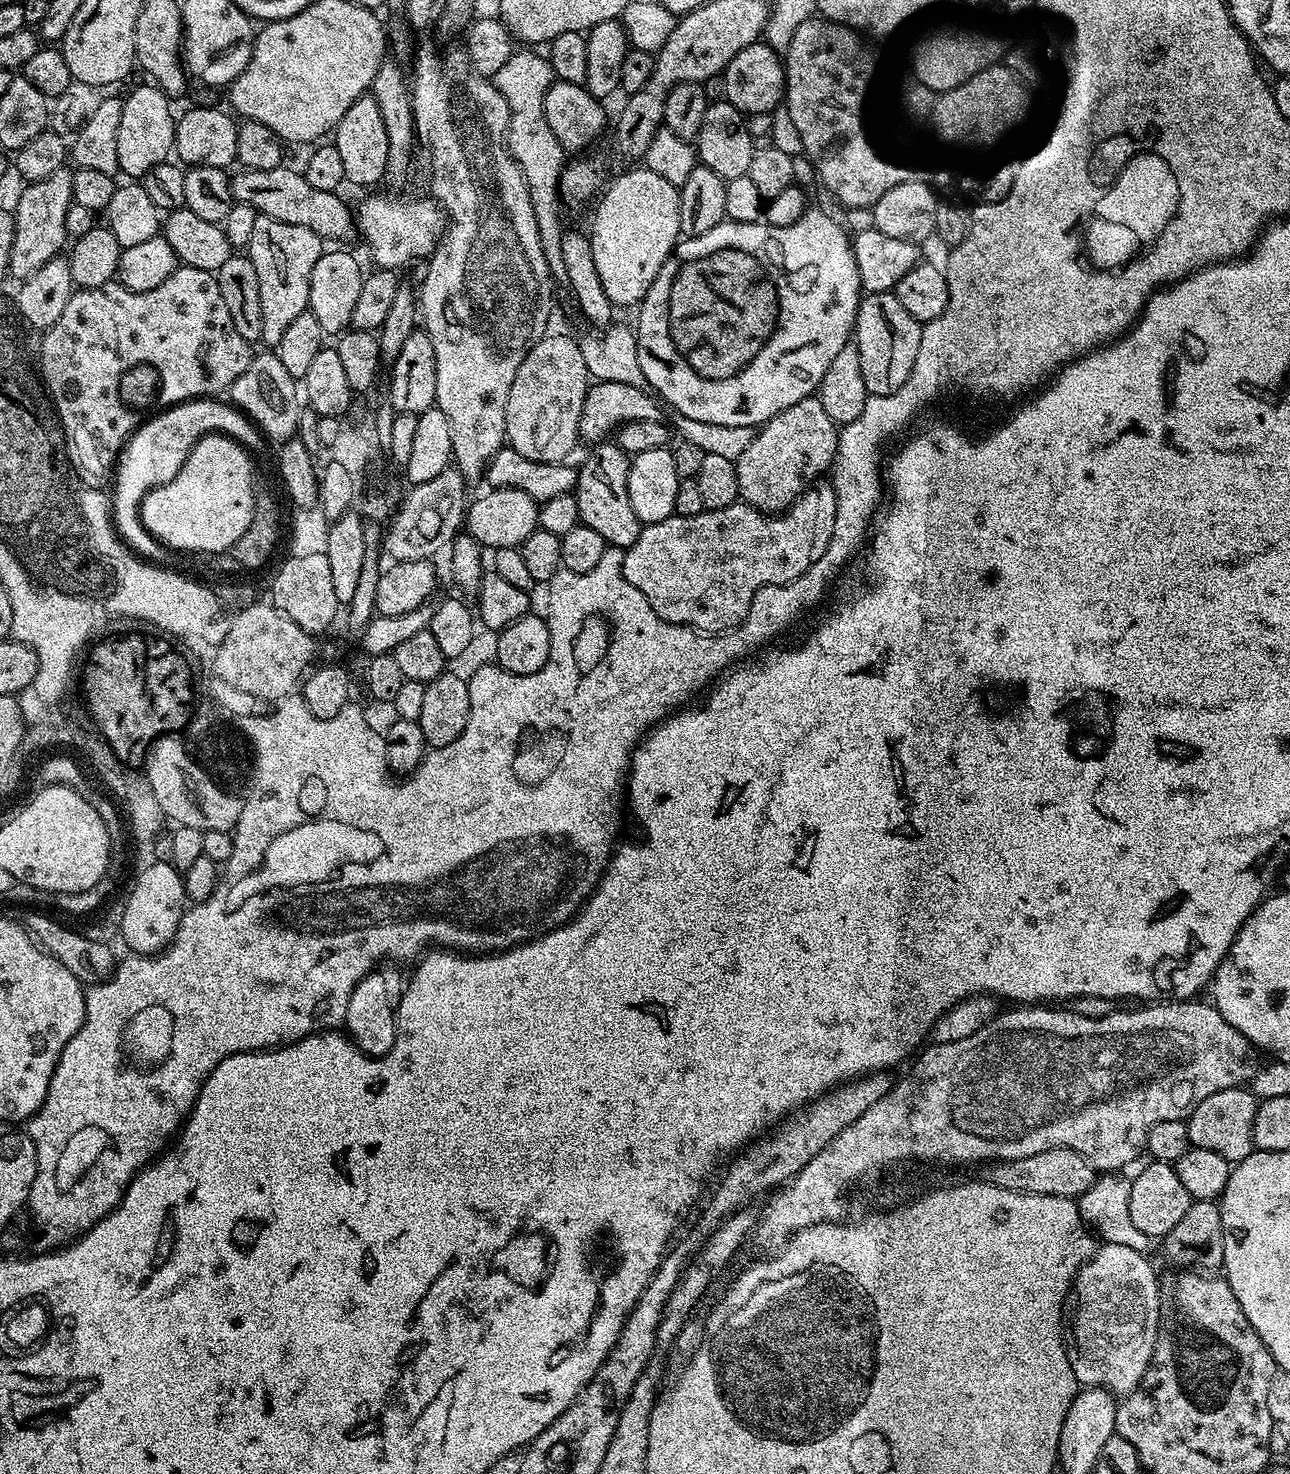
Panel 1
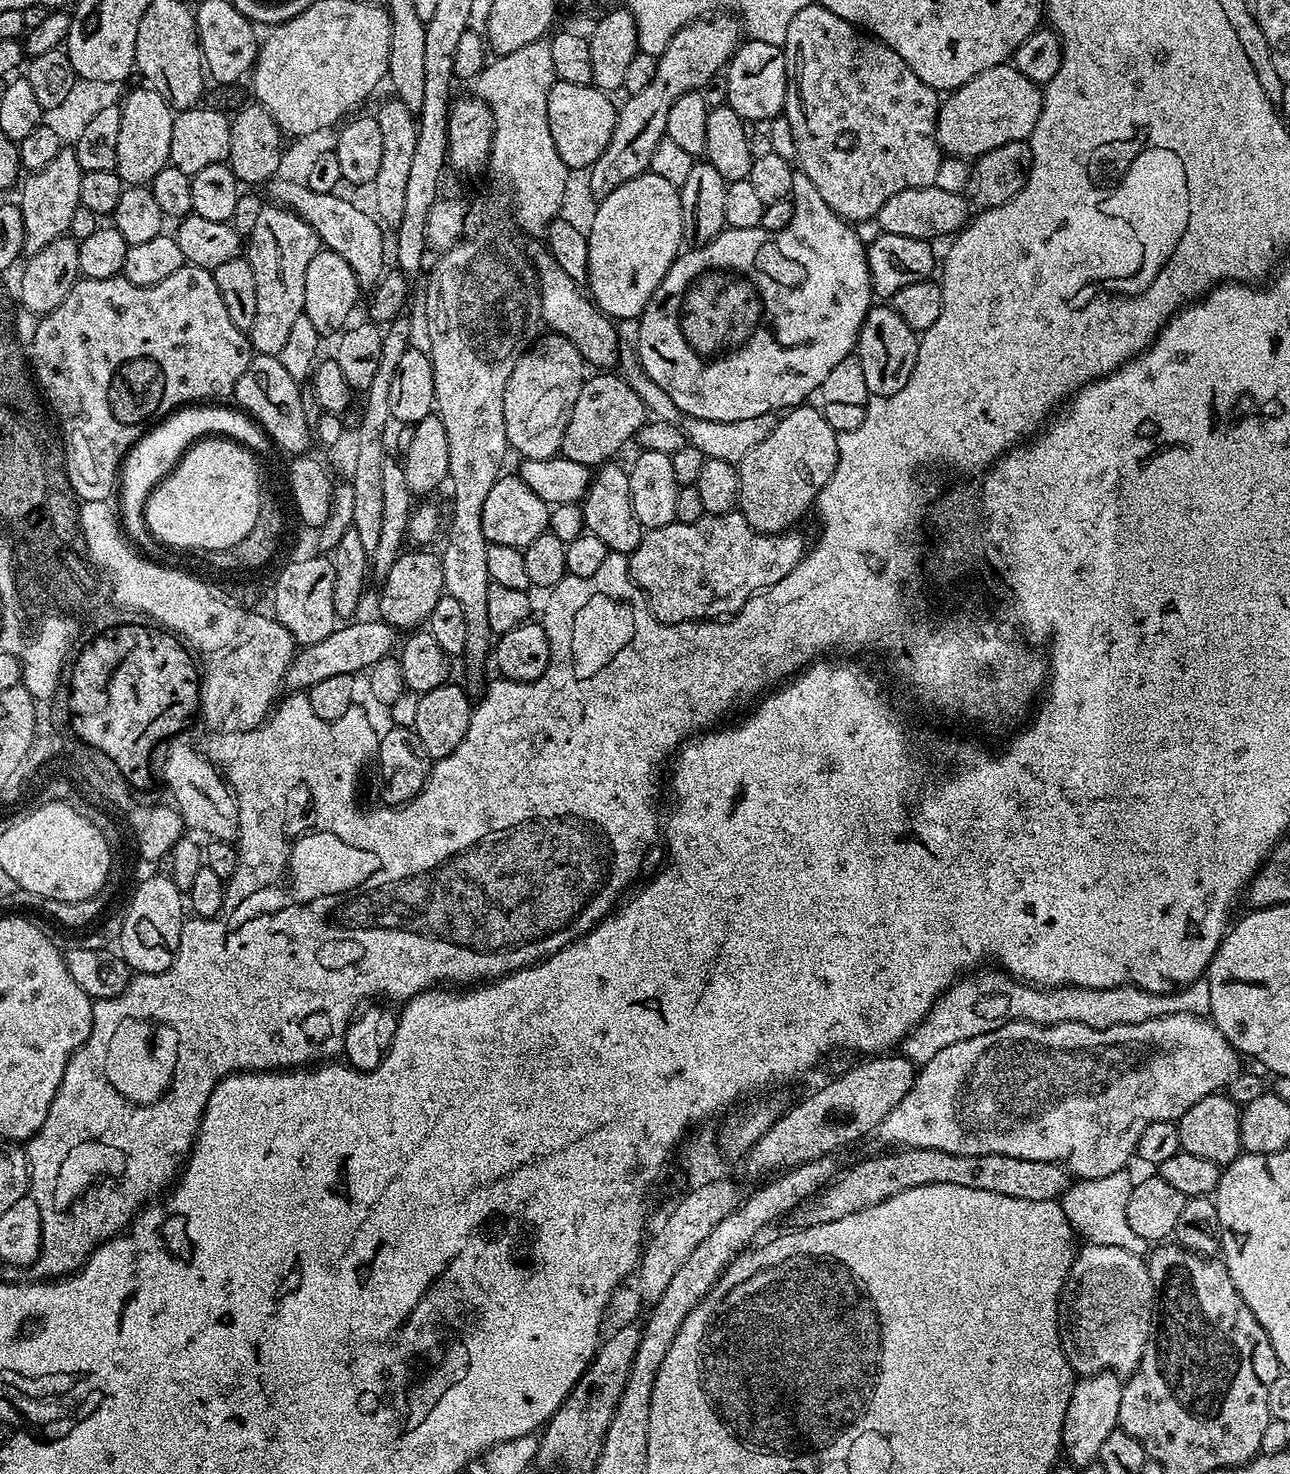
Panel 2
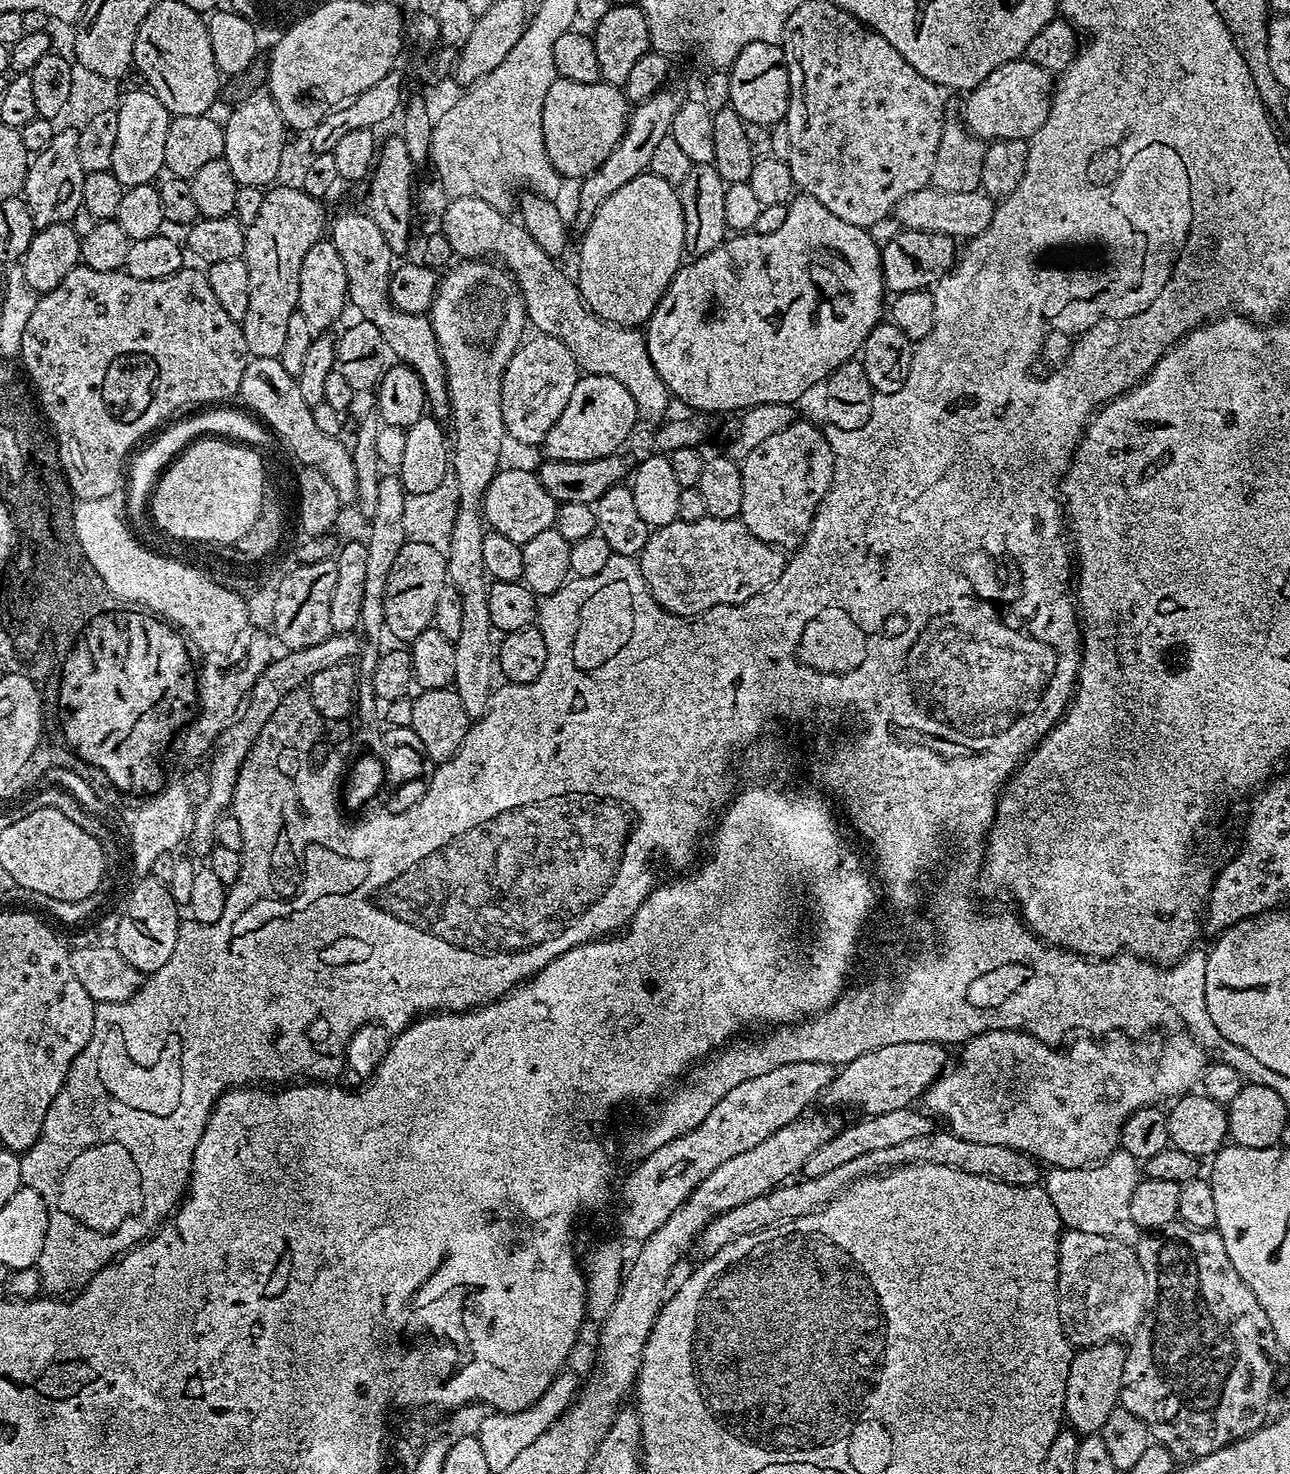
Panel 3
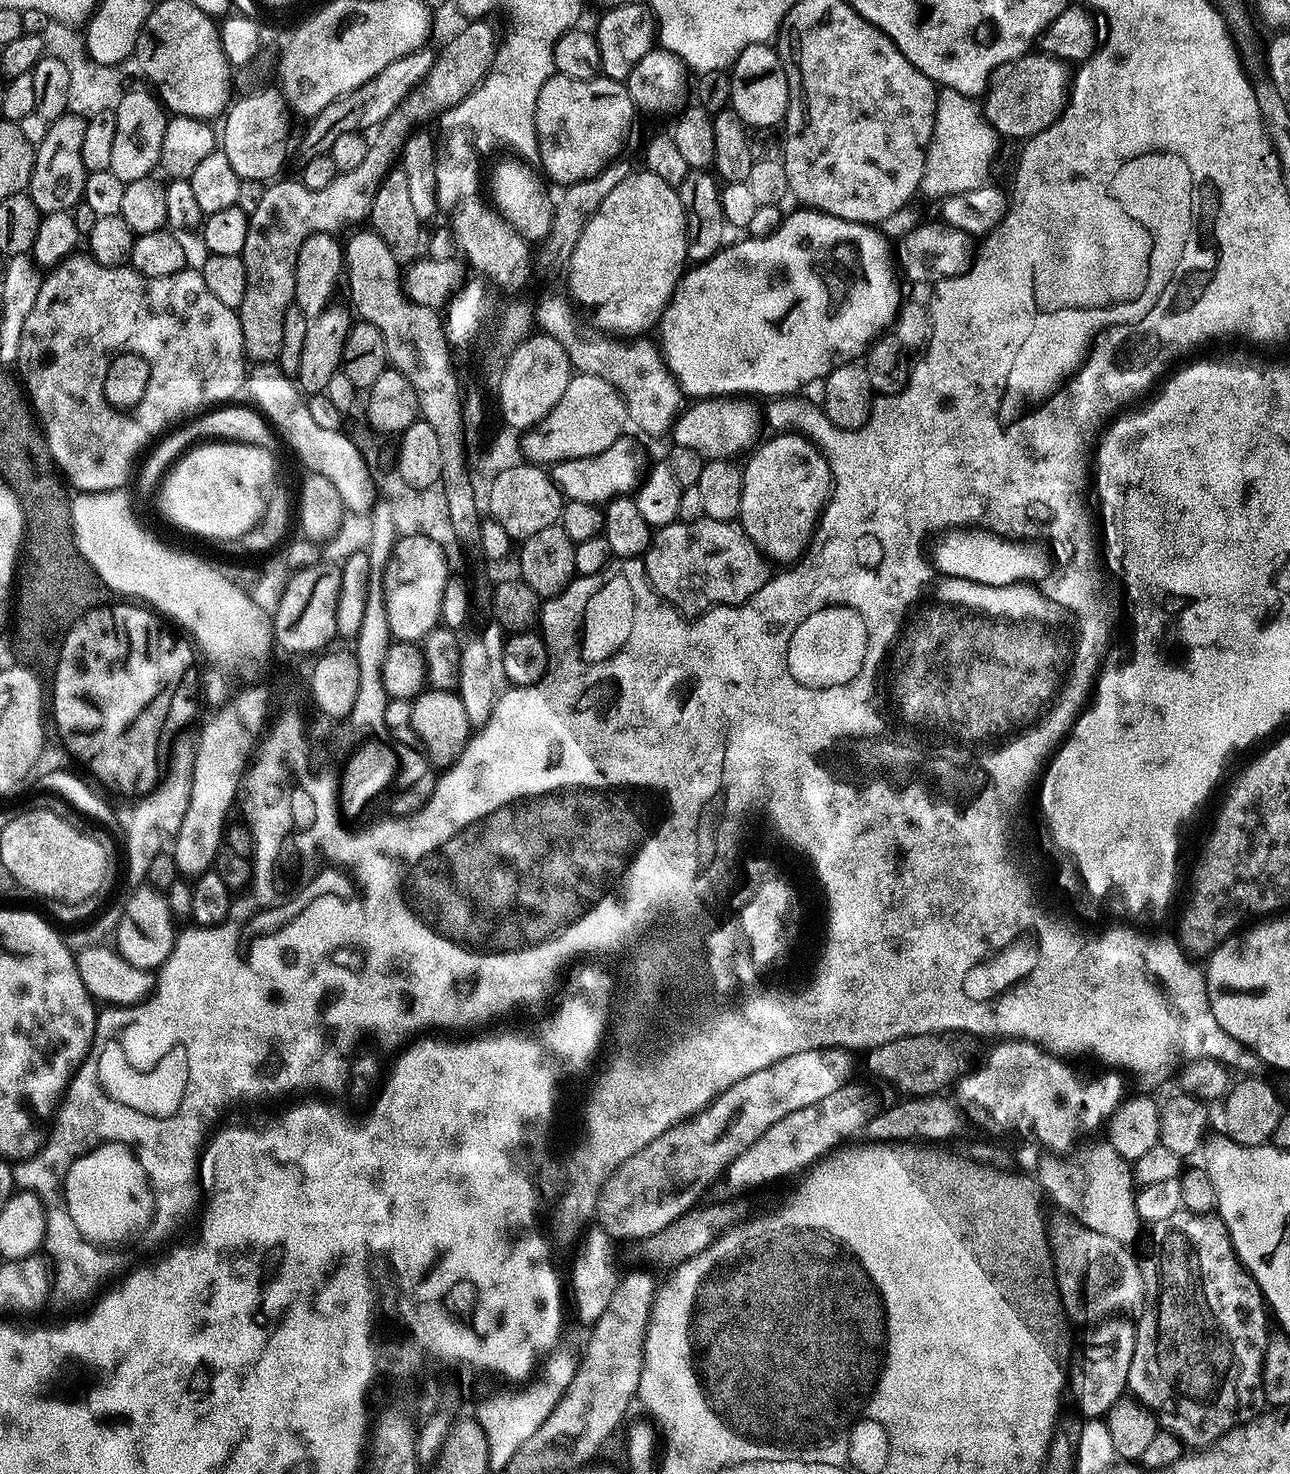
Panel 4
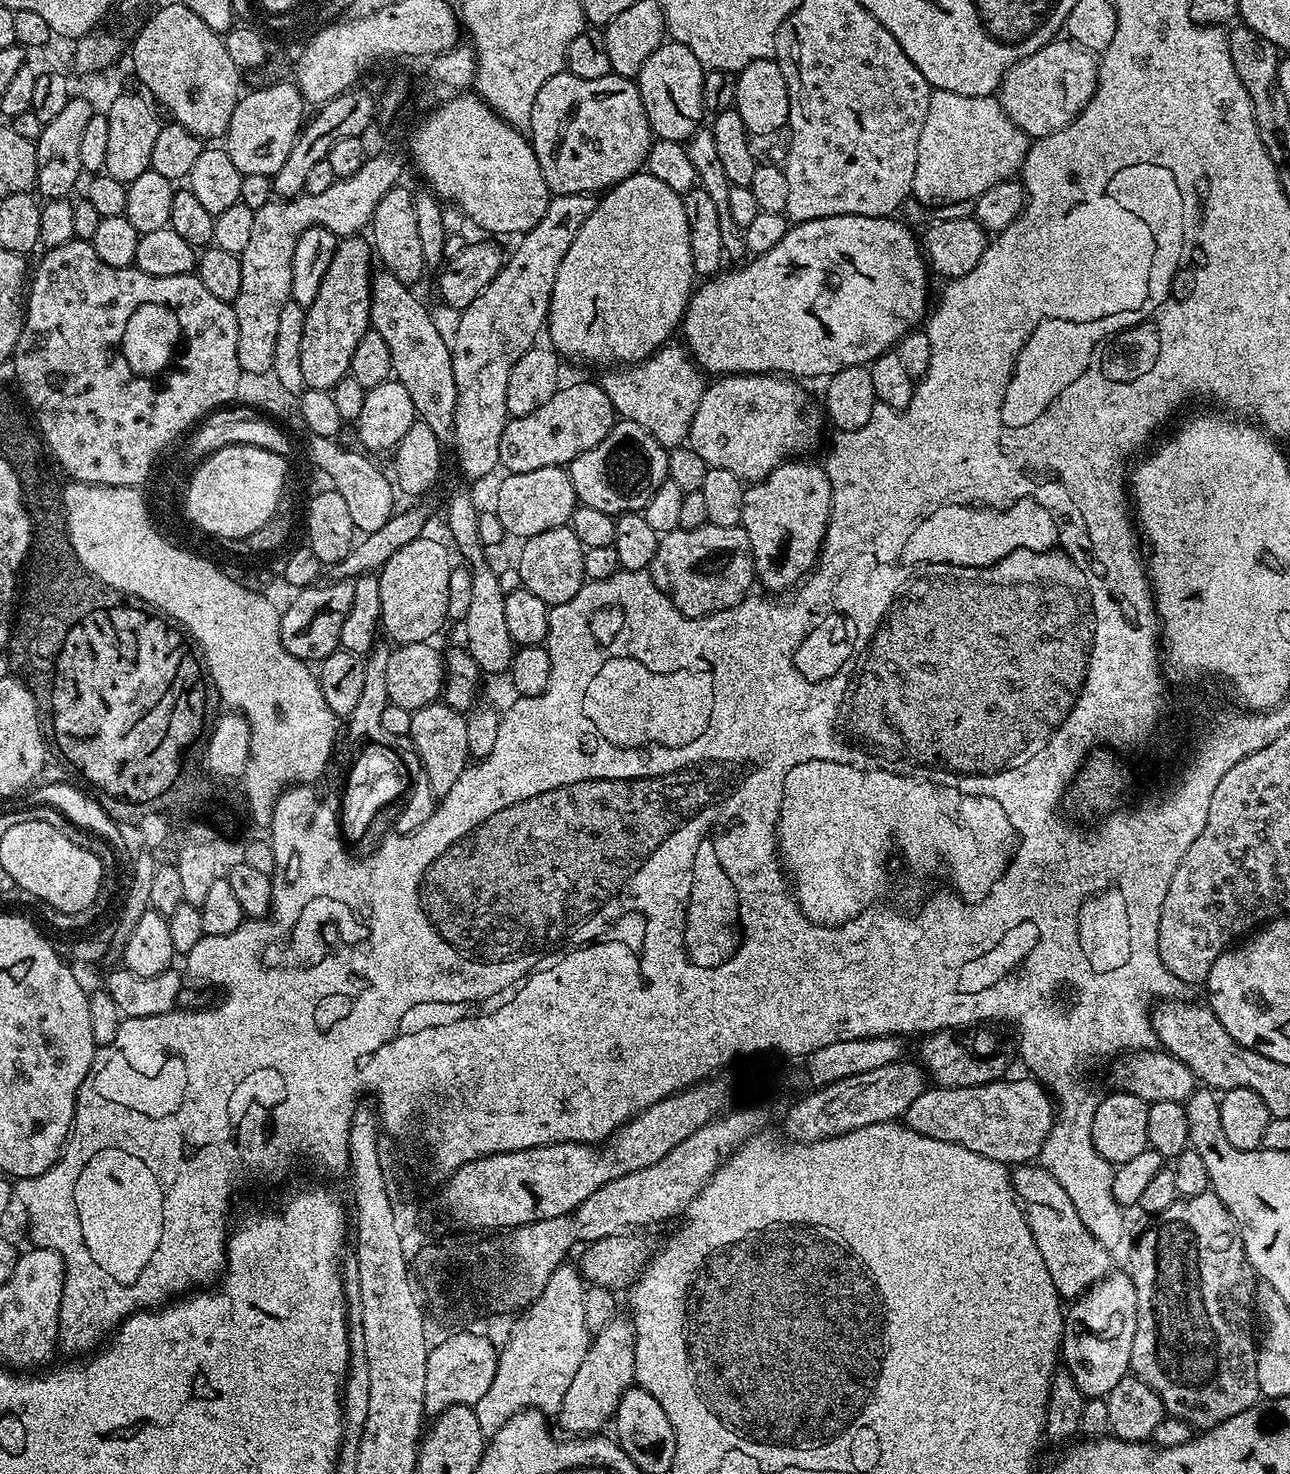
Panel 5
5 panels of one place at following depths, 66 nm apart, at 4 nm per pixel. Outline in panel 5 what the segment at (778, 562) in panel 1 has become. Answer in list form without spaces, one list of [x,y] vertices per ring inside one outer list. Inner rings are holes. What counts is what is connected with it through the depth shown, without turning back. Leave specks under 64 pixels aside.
[[[706,523],[698,526],[698,530],[675,528],[672,532],[665,532],[658,542],[658,550],[652,559],[650,571],[658,590],[662,590],[662,594],[666,594],[670,602],[674,602],[677,610],[691,620],[701,620],[704,616],[713,616],[716,612],[738,606],[743,600],[748,599],[757,583],[750,538],[742,526],[714,526]],[[715,556],[724,556],[724,565],[713,572],[703,572],[699,564],[708,564]]]

